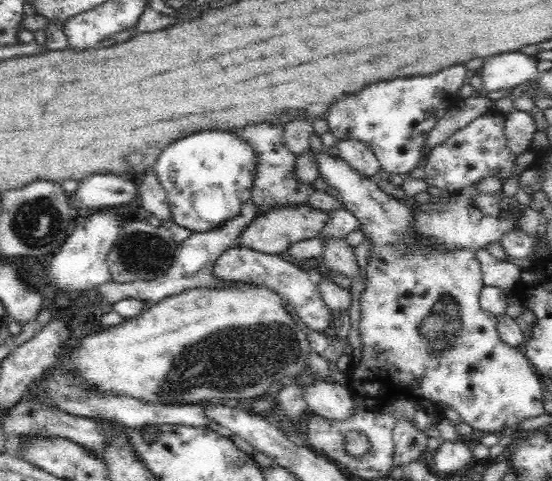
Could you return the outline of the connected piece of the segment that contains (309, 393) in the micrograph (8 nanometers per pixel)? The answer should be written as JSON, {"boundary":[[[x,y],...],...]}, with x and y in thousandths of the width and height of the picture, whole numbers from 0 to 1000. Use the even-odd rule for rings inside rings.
{"boundary":[[[576,788],[567,800],[551,800],[545,815],[547,832],[553,832],[554,844],[558,844],[558,861],[565,865],[596,869],[603,877],[611,877],[612,873],[632,869],[634,861],[641,854],[641,832],[634,823],[632,811],[611,794],[592,796],[587,790]]]}

